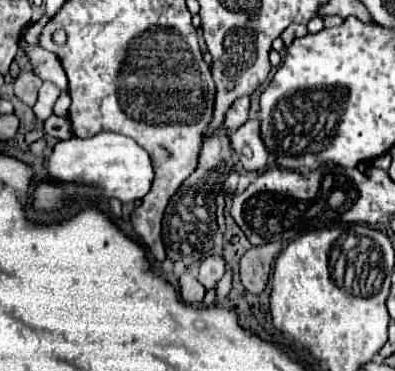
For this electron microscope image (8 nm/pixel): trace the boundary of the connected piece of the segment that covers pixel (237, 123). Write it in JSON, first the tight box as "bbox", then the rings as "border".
{"bbox":[222,96,250,130],"border":[[[248,96],[238,98],[238,100],[230,106],[230,110],[226,112],[222,126],[228,126],[228,130],[240,128],[240,126],[246,122],[246,118],[248,118],[248,110],[250,110],[250,98],[248,98]]]}

